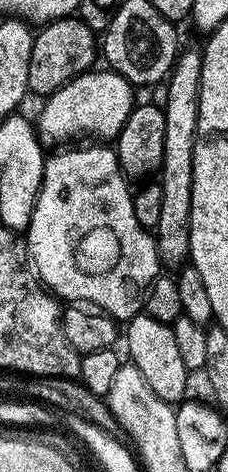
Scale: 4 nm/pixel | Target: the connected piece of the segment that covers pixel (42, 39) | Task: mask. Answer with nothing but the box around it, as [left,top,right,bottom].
[28,17,100,97]

